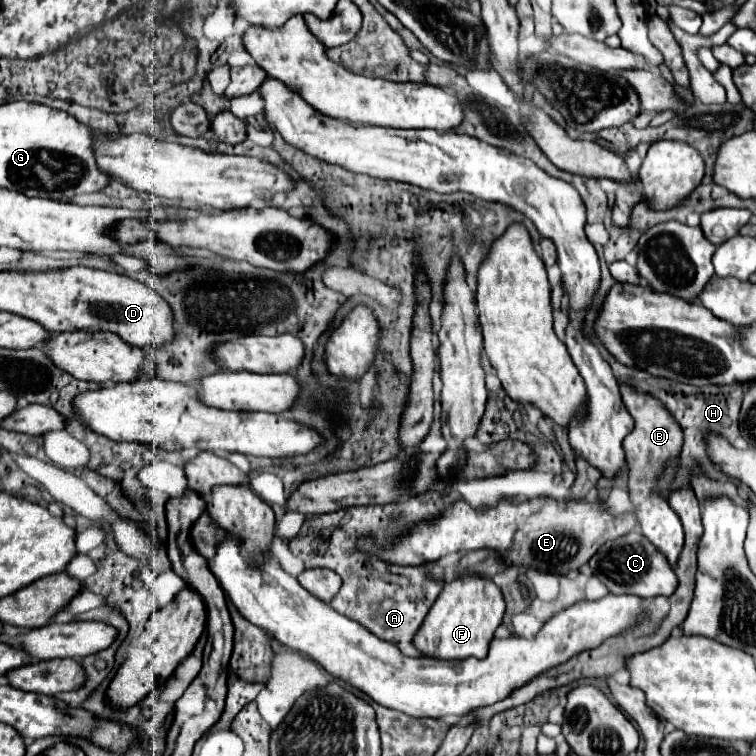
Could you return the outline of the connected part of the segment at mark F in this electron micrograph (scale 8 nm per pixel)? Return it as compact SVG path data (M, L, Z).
M470 575L456 577L454 581L444 585L440 597L428 611L422 627L414 635L414 647L424 657L482 659L488 653L488 645L494 637L496 627L502 623L502 615L504 615L504 599L500 589L492 581Z

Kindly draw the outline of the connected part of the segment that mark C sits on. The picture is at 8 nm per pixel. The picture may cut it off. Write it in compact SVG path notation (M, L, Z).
M640 531L628 533L626 537L602 545L602 549L598 549L598 553L590 559L590 569L594 577L598 577L608 587L608 591L616 595L632 593L644 599L654 599L658 595L674 593L678 585L678 579L674 577L666 557Z

